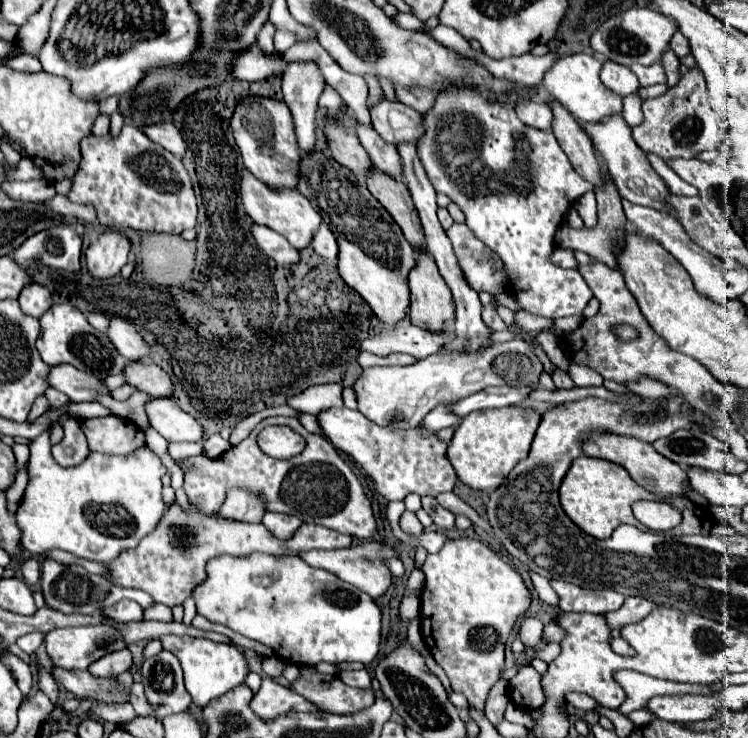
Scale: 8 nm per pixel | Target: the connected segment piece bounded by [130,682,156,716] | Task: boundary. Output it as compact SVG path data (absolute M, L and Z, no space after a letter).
M140 682L132 684L132 698L130 698L134 710L140 714L140 716L156 716L156 712L152 710L146 694L144 694L144 686Z

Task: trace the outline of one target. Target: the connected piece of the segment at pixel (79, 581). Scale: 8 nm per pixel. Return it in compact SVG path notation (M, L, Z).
M44 558L42 562L42 576L40 576L40 584L42 584L42 592L46 598L46 604L54 610L60 610L64 614L96 614L102 608L114 606L116 602L120 602L122 598L130 598L134 602L138 602L142 608L148 608L154 604L154 600L142 592L142 590L134 590L134 588L120 588L110 584L108 580L104 580L102 576L90 574L86 568L78 566L78 564L70 564L64 566L52 558Z

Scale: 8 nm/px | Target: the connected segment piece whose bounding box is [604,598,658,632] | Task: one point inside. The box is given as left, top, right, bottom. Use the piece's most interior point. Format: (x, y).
(635, 609)

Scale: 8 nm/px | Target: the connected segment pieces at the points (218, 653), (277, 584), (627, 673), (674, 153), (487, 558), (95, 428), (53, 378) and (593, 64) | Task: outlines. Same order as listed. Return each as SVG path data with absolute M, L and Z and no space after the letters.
M162 636L160 640L164 644L164 650L172 650L172 654L178 656L184 670L186 690L190 692L192 700L198 706L206 706L210 700L244 684L244 678L250 670L244 654L236 646L218 644L218 642L202 640L202 638L190 638L190 636Z
M252 554L246 558L218 556L208 562L206 570L206 582L196 586L192 594L198 614L272 648L278 658L286 658L296 666L316 666L318 662L370 664L376 658L382 628L382 612L378 604L366 592L336 578L332 572L312 568L302 558L274 558L268 554Z
M618 670L614 672L614 680L624 688L628 694L626 702L618 708L620 714L628 716L632 710L638 710L648 702L648 698L656 694L718 694L718 690L724 688L724 682L716 682L712 686L704 684L680 684L680 682L668 682L658 680L634 670Z
M692 68L686 74L682 74L680 82L674 88L668 88L668 94L646 100L642 112L644 122L632 128L632 136L644 152L652 152L662 160L668 160L694 158L704 150L718 148L722 118L708 104L706 80L698 68Z
M474 538L448 540L440 552L428 554L422 572L426 578L420 602L420 628L424 642L438 666L442 666L450 678L452 690L462 692L472 706L484 710L488 690L498 680L498 672L504 664L506 640L514 624L524 618L526 610L530 608L530 592L510 564L506 564L494 550Z
M104 416L82 422L88 448L102 454L130 454L144 446L144 432L126 418Z
M68 364L54 366L52 372L48 374L48 382L52 388L66 394L72 402L94 402L98 394L110 396L110 390L104 386L100 378L76 370L74 366Z
M592 54L564 56L544 74L542 86L554 100L558 100L568 112L572 112L576 120L600 122L606 116L622 112L622 98L600 82L600 70L602 70L602 62Z

